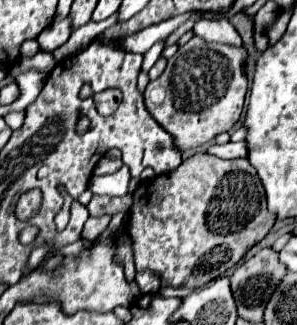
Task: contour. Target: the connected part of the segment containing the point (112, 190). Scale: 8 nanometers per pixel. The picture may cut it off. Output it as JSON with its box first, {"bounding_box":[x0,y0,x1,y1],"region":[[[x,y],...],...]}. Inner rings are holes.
{"bounding_box":[89,164,131,196],"region":[[[123,164],[121,170],[117,170],[111,176],[93,176],[89,190],[93,194],[109,194],[109,196],[125,196],[127,194],[127,182],[131,180],[129,168]]]}

